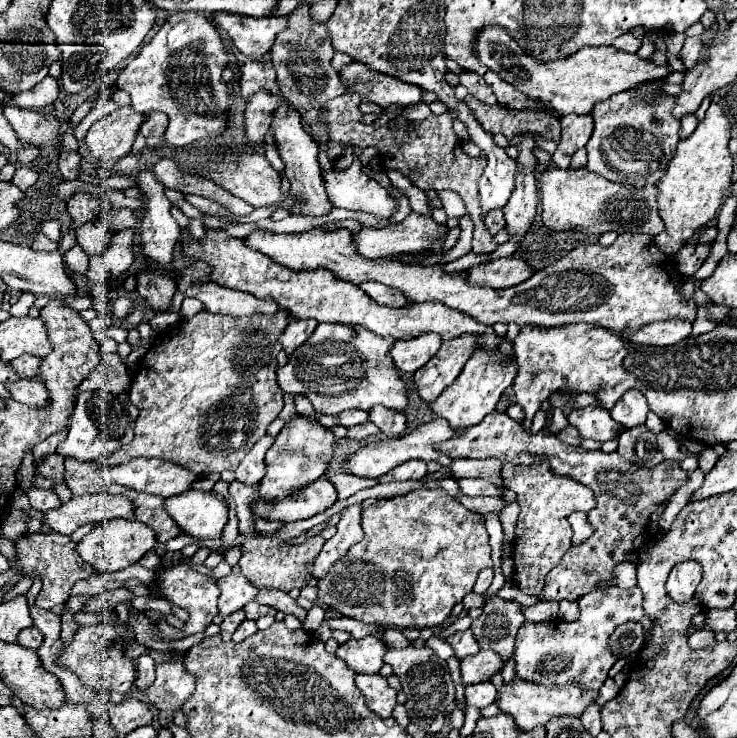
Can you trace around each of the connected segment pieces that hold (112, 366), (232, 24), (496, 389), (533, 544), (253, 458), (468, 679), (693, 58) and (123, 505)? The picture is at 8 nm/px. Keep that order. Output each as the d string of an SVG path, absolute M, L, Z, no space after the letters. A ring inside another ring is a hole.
M116 352L101 359L99 365L78 386L75 400L78 394L84 391L98 391L100 389L112 392L112 394L120 394L130 390L130 376L126 372L122 358Z
M216 12L212 22L216 24L216 28L224 30L232 38L234 46L242 54L246 54L254 60L262 58L270 50L276 34L286 28L286 18L234 16L234 14L226 14L226 12ZM264 30L268 30L268 42L266 42Z
M506 336L494 350L480 346L474 350L470 360L462 368L460 376L438 396L438 400L432 402L432 412L436 416L446 418L454 430L474 426L482 422L486 414L494 412L502 392L512 384L516 374L518 374L518 364L514 356L514 346Z
M540 460L536 464L530 464L526 468L516 466L516 464L504 464L504 476L502 482L506 488L510 488L512 492L516 492L518 502L520 502L520 516L516 520L516 540L514 540L514 550L512 550L512 558L514 558L514 566L516 566L516 574L514 574L514 584L530 596L542 596L542 586L544 586L544 578L546 574L560 562L560 558L568 552L570 548L570 540L572 540L572 526L568 524L568 516L572 512L590 512L596 506L594 500L594 492L590 488L586 488L584 484L576 482L574 478L568 476L558 476L550 472L550 466L546 464L546 460Z
M262 436L254 448L246 454L246 458L240 462L238 470L236 470L236 480L244 482L244 484L258 484L266 472L266 462L264 456L268 452L268 448L274 444L272 436Z
M480 650L474 656L466 656L462 660L462 682L464 684L476 684L476 682L486 682L494 674L498 674L504 666L502 656L494 650Z
M686 38L684 48L680 52L680 58L682 58L684 66L686 68L692 68L698 62L700 52L702 52L702 40L700 38Z
M94 494L78 496L62 504L58 510L50 510L44 516L54 532L72 534L82 524L98 524L110 518L134 518L136 504L124 494Z

